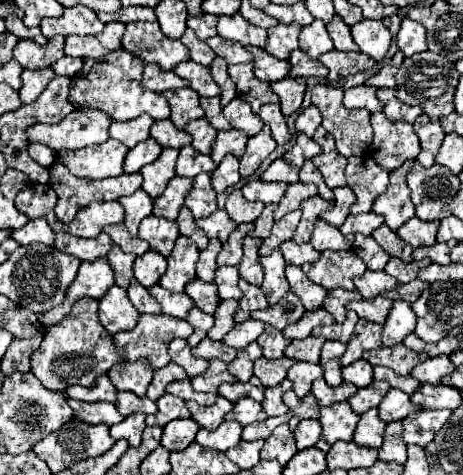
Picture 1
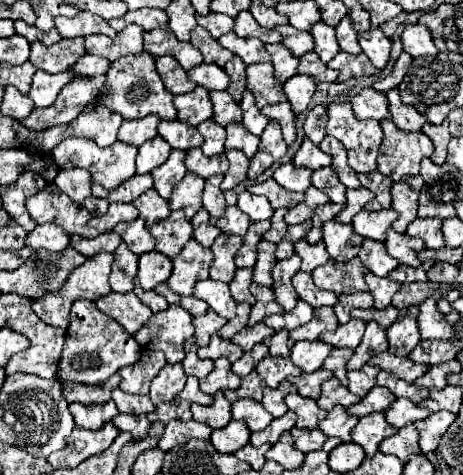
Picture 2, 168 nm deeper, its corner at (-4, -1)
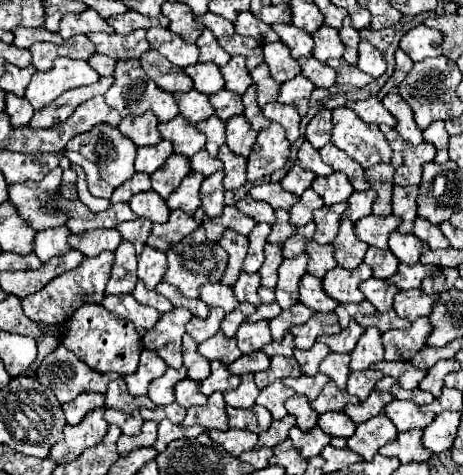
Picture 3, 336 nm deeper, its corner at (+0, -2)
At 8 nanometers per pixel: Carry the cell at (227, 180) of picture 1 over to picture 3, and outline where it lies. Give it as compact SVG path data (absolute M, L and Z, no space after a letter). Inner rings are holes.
M222 145L220 147L220 153L218 153L218 159L224 163L224 171L226 171L226 177L224 177L224 187L226 189L238 189L246 183L246 159L232 153L228 149L228 145Z

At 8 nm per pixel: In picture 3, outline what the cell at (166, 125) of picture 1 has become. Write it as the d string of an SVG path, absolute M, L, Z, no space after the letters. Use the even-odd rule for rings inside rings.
M182 115L174 117L168 123L160 123L158 131L174 145L174 153L180 153L184 157L192 157L194 153L204 149L206 143L206 137L196 129L196 125L192 125Z

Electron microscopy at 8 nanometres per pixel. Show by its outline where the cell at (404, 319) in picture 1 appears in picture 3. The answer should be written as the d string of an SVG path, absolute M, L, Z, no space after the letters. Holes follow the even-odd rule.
M420 317L412 321L412 327L408 329L394 329L386 331L382 335L382 343L386 349L388 361L410 361L418 349L426 345L426 337L430 335L432 325L428 317Z

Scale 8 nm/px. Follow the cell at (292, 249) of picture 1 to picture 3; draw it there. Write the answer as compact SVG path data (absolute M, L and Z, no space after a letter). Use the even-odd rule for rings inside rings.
M310 241L306 245L306 253L310 255L308 273L322 279L330 269L334 269L338 263L334 259L334 245L320 245L316 241Z

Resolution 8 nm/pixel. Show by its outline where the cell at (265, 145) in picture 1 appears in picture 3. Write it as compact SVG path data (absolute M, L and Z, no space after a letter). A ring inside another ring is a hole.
M270 123L270 127L260 131L252 153L248 155L248 181L254 183L282 169L290 157L290 147L280 123Z

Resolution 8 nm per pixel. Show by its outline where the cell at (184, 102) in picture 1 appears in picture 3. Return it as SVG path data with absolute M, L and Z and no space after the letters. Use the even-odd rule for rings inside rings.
M192 89L188 93L176 93L174 97L176 97L176 103L180 107L180 115L184 115L194 125L198 121L208 119L214 113L214 109L212 109L212 105L208 101L208 95L200 93L196 89Z

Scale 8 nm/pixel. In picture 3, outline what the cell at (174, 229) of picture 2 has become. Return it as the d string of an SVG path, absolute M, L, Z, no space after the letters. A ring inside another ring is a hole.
M176 209L176 211L170 211L168 223L152 227L152 233L150 233L150 237L148 237L146 243L150 247L154 247L154 249L166 251L166 249L170 249L170 245L174 245L180 239L184 239L196 227L198 227L198 223L188 213Z

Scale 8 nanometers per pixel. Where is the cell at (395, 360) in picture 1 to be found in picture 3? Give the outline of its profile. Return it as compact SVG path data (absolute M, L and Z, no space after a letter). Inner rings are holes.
M380 361L380 363L374 363L370 369L376 369L376 371L382 371L384 375L388 377L394 377L404 389L416 389L420 379L426 377L424 371L416 369L412 363L408 361Z

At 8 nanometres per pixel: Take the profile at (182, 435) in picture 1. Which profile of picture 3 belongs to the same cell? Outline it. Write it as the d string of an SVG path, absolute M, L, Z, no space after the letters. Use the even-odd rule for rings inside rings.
M164 419L164 421L158 423L158 439L154 443L154 449L158 453L162 453L168 443L172 443L176 439L192 439L200 433L204 433L204 429L200 429L200 427L182 427L182 425L176 425L176 423Z

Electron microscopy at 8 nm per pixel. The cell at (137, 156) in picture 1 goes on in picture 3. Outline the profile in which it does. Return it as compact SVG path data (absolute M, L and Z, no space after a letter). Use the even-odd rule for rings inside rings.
M160 141L158 145L152 145L152 147L138 147L136 171L154 173L160 165L164 165L164 161L172 153L174 153L174 149L172 149L172 143L170 141Z

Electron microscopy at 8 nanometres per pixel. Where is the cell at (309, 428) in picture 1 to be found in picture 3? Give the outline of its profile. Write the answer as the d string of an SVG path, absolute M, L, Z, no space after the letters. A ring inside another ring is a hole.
M294 427L290 431L290 439L292 439L294 447L298 449L298 453L302 457L306 457L306 459L320 455L322 447L326 447L330 443L330 437L322 429L318 429L318 427L312 429L312 431L308 431L308 433L304 433L298 427Z

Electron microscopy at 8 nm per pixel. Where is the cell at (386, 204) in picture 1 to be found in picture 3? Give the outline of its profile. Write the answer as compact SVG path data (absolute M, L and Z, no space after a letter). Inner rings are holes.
M418 185L394 187L394 195L392 195L394 215L402 217L402 225L398 227L398 231L404 235L412 233L412 225L416 219L416 197L418 197Z

